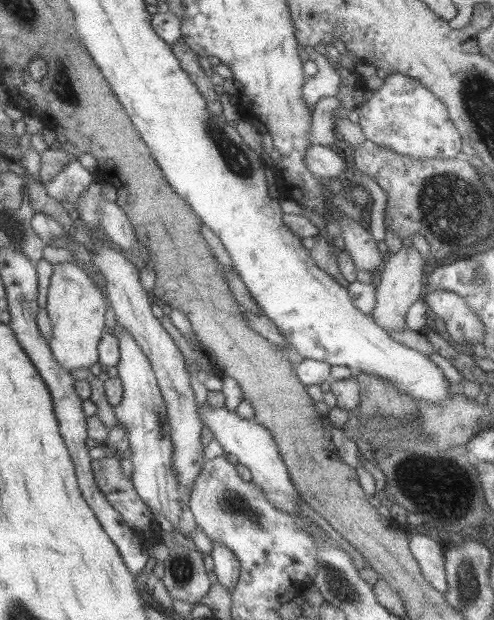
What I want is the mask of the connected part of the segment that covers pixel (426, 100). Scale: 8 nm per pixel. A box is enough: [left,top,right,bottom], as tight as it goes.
[357,73,462,159]

